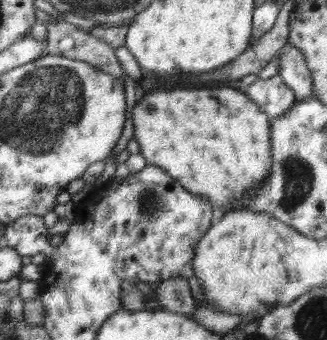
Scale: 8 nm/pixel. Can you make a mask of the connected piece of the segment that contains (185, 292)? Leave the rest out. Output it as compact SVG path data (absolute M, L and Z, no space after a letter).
M171 278L158 285L157 300L161 308L173 313L183 313L183 316L193 317L199 309L196 299L191 297L186 278Z

